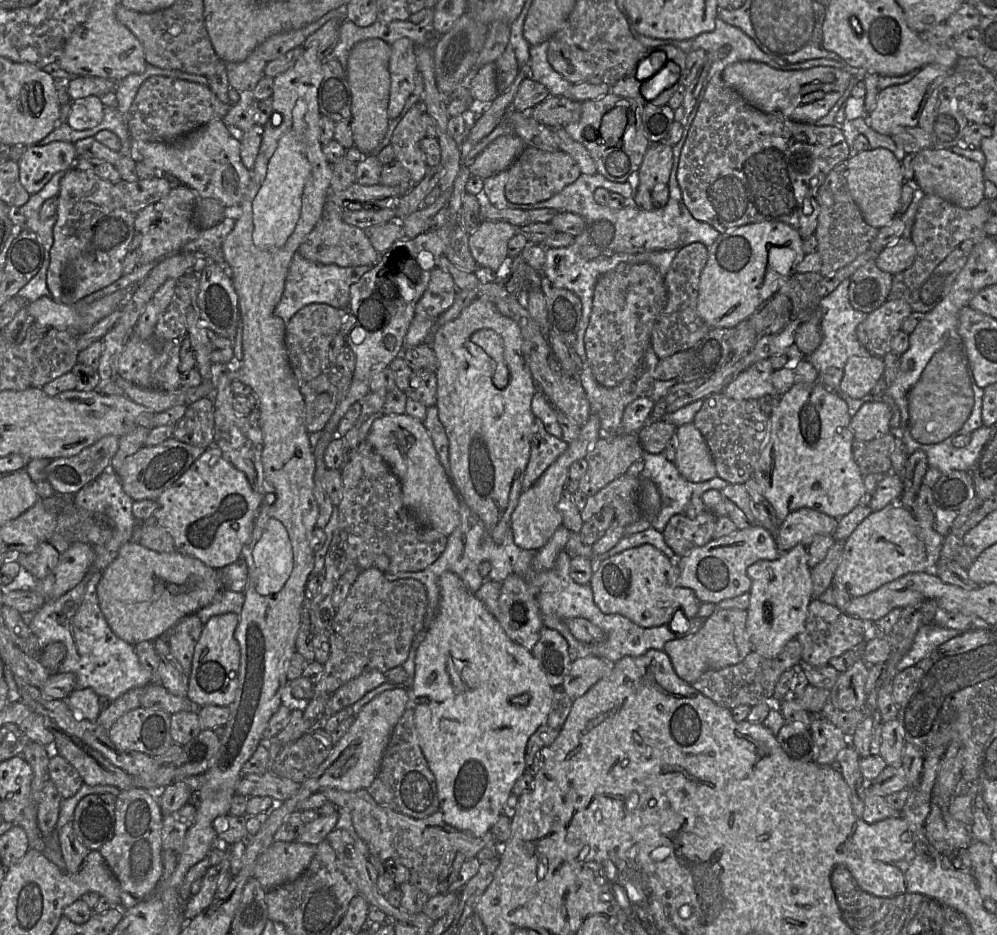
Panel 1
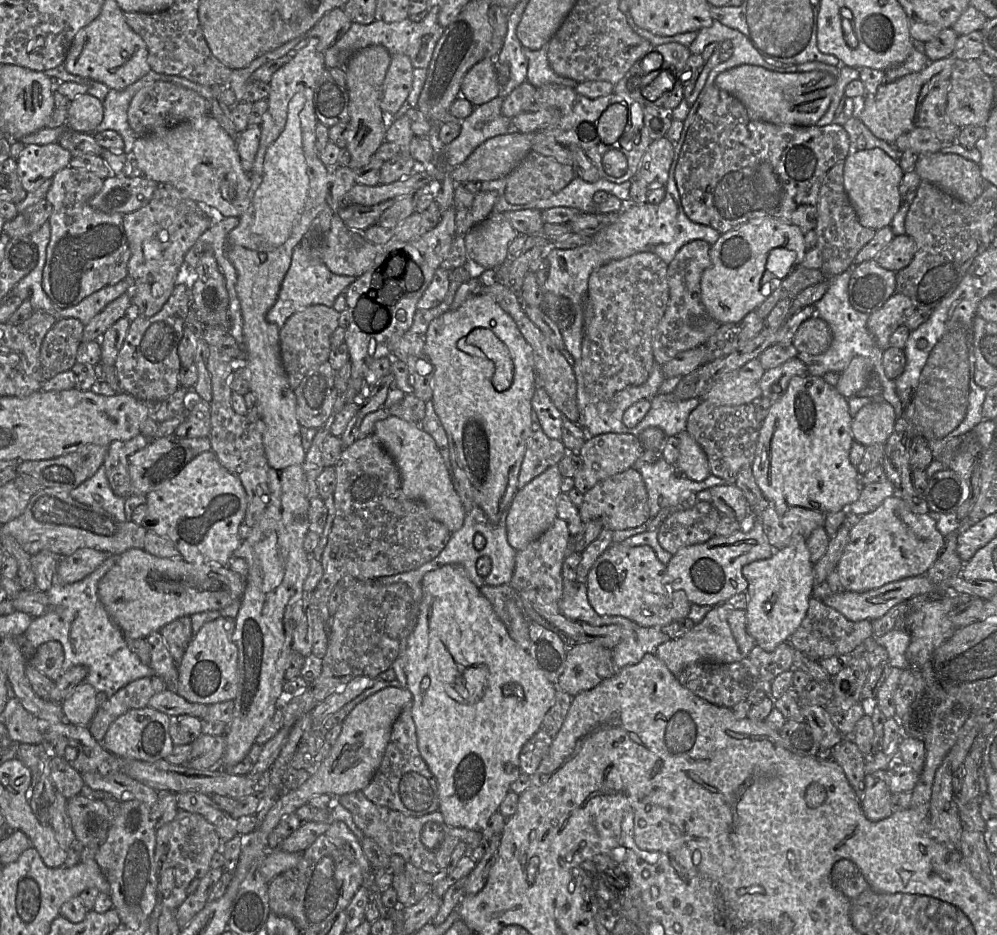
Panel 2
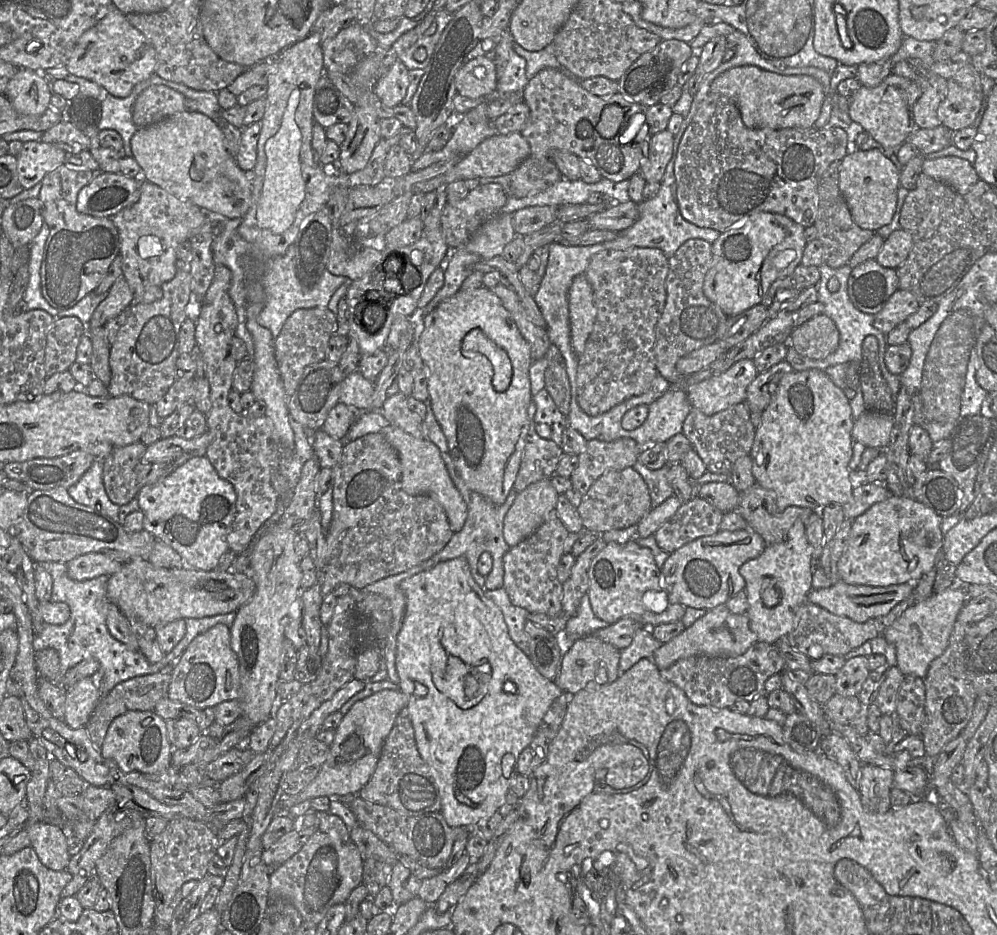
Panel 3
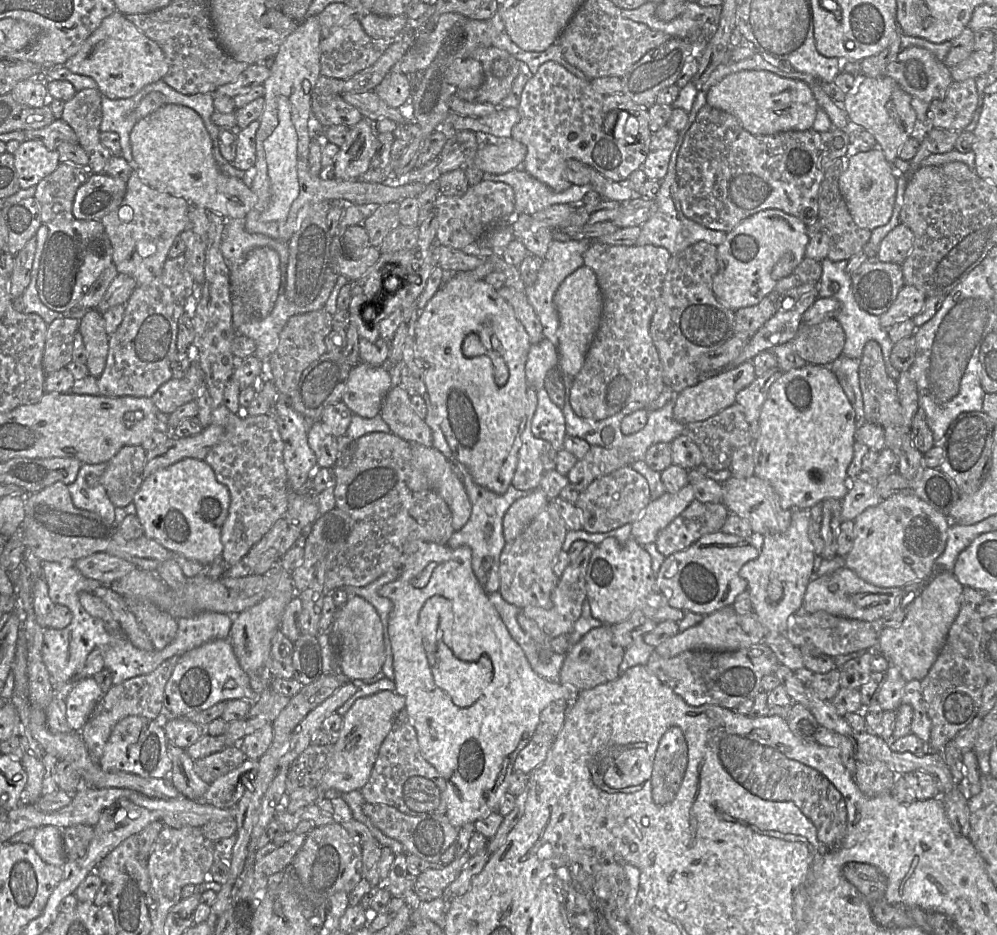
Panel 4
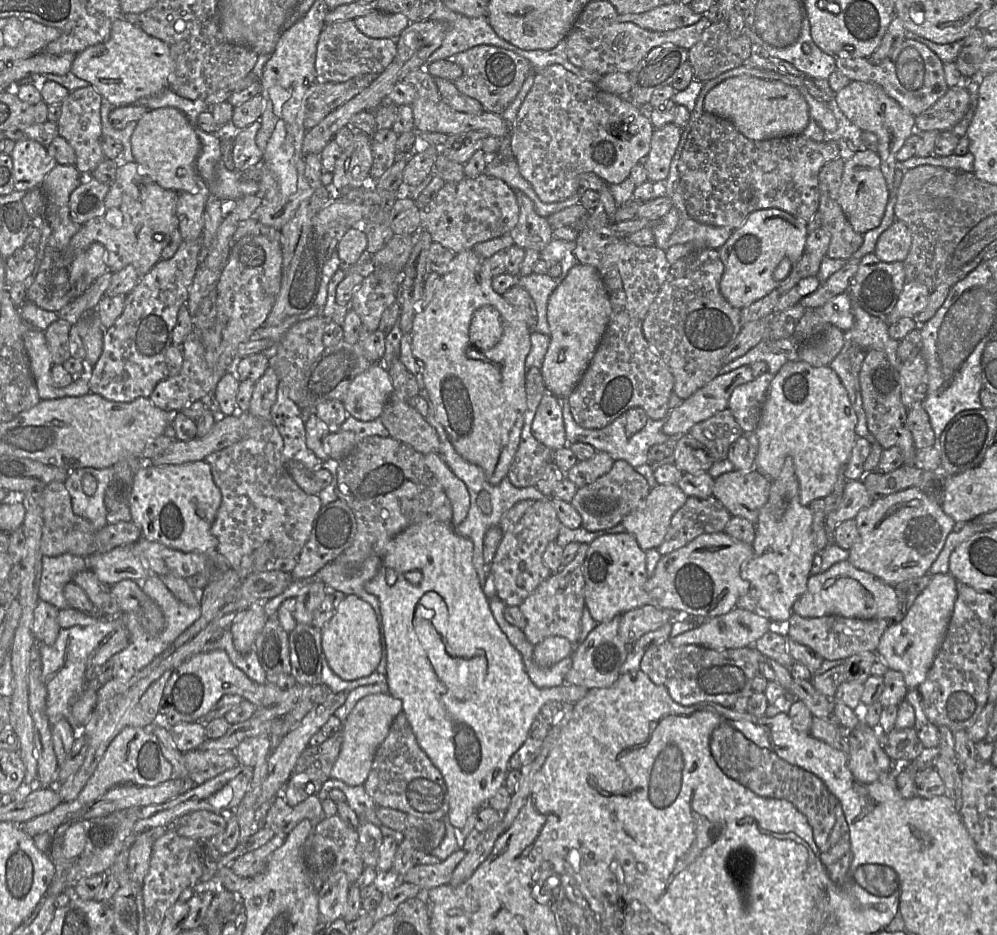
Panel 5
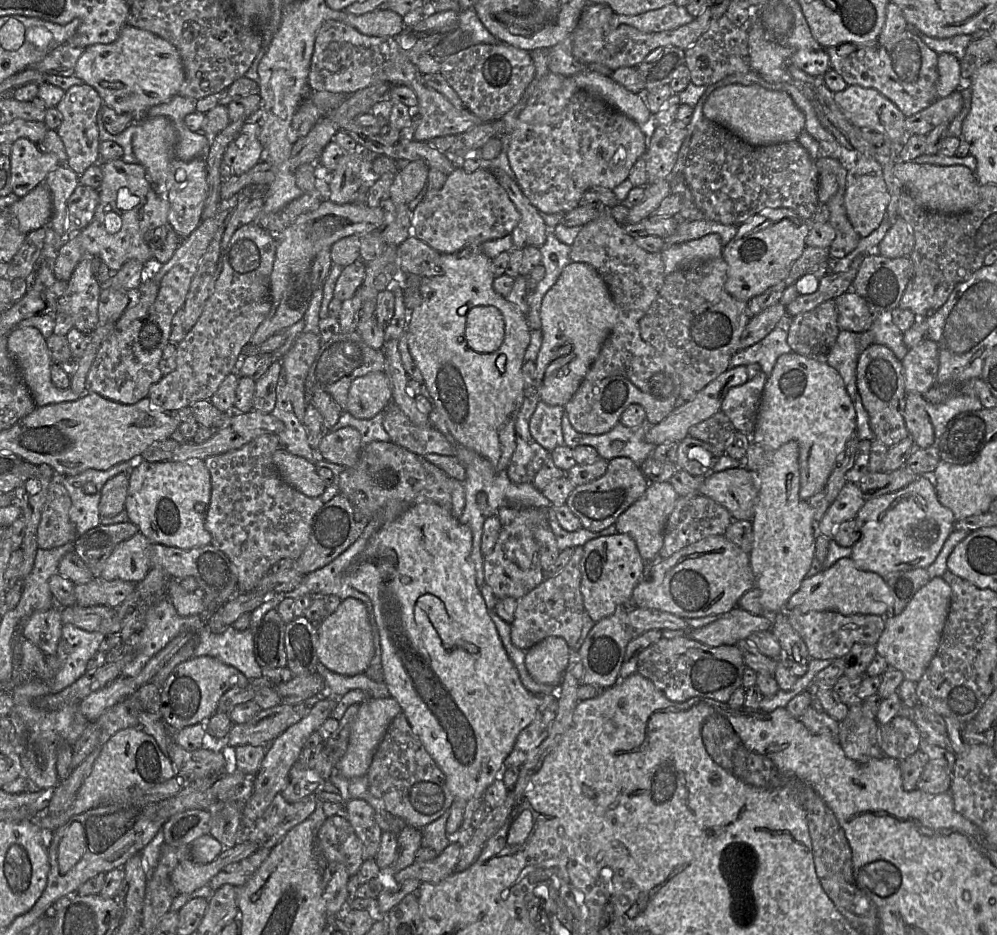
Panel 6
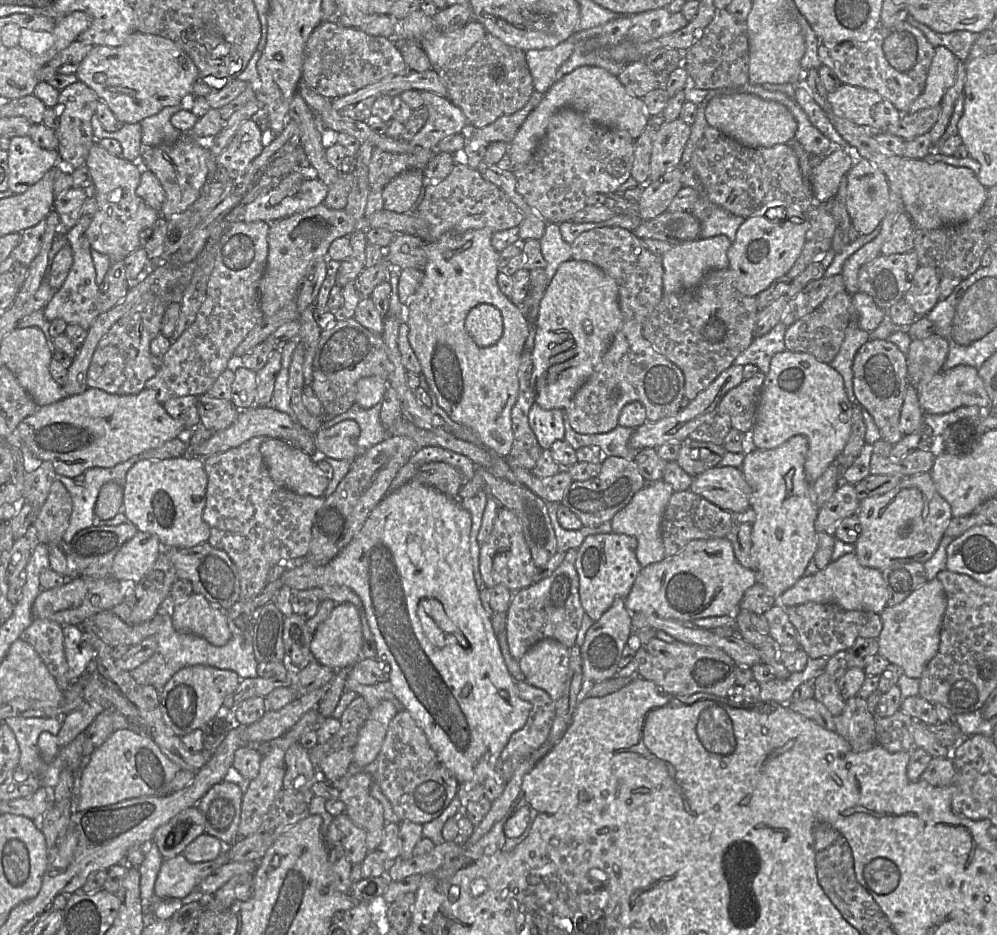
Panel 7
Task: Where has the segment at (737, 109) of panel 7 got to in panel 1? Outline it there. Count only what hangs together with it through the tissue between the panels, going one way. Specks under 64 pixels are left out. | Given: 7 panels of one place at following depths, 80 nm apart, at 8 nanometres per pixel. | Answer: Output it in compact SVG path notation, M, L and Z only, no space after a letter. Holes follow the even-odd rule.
M738 61L728 65L721 77L738 91L754 108L770 114L780 114L787 119L815 123L824 117L843 95L857 70L829 66L783 71L756 61Z

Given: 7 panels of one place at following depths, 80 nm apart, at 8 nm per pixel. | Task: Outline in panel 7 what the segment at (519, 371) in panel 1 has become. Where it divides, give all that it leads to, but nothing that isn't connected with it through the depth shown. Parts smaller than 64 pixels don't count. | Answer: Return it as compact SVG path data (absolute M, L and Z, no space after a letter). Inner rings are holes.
M488 229L449 232L433 242L426 242L427 263L423 280L405 308L405 321L409 327L408 339L418 358L422 373L437 398L438 405L451 420L475 431L482 444L495 455L506 458L513 447L511 411L519 394L518 369L529 336L531 323L522 307L505 296L497 284L499 253L492 244L493 233ZM479 304L491 304L501 312L503 335L490 347L479 347L465 329L465 320L472 308Z

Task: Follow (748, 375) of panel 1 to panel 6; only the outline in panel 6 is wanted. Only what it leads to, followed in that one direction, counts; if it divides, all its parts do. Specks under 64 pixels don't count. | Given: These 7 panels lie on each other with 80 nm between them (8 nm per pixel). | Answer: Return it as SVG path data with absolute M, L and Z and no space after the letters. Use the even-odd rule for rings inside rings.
M737 366L725 371L698 392L694 399L688 401L682 407L675 408L663 421L653 425L646 433L645 441L654 445L671 442L680 443L689 435L689 430L693 426L700 424L721 411L722 403L731 388L743 385L747 381L749 379L746 366Z

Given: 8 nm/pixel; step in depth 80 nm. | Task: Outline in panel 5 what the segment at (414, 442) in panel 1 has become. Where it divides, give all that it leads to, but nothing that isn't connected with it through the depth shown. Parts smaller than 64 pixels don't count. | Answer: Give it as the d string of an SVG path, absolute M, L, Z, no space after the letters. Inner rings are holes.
M429 453L425 464L443 487L452 506L452 523L455 528L466 518L470 507L470 496L466 485L451 471L442 456Z

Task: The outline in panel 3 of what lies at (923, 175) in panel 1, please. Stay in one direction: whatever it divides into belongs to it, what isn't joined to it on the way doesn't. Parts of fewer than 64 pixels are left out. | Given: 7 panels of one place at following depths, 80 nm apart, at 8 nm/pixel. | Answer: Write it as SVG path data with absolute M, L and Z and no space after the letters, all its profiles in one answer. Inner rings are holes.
M956 156L925 157L922 173L948 184L960 194L966 194L980 179L972 163Z

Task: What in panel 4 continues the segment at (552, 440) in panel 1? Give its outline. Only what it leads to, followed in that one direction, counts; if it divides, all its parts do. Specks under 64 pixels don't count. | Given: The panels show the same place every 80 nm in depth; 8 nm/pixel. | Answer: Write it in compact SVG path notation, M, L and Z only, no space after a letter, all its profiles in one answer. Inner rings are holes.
M527 387L527 421L521 435L518 463L511 481L518 490L530 492L539 487L543 476L556 469L557 451L546 440L536 438L531 429L538 400L537 391Z

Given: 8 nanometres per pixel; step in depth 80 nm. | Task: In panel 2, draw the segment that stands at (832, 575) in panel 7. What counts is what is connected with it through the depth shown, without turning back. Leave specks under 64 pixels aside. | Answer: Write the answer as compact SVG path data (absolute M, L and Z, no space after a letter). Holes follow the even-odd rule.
M920 575L887 583L866 592L844 591L832 594L822 602L850 621L876 620L884 616L893 606L932 590L933 584L929 578Z

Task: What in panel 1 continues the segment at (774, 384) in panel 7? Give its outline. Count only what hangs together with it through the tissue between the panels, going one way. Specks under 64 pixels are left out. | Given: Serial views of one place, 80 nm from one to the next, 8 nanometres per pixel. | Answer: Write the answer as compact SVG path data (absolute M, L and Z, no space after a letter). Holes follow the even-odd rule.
M820 382L795 384L779 397L770 414L768 433L753 472L753 478L781 522L791 512L801 508L810 508L839 520L867 497L864 476L853 457L854 434L850 423L851 416L848 413L846 401Z

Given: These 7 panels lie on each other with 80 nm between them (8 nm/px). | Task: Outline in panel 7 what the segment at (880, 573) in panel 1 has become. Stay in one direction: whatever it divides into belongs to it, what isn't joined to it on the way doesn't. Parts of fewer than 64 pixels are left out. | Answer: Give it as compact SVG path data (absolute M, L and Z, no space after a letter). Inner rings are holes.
M930 473L902 478L899 484L887 493L861 500L857 515L861 524L861 534L855 544L858 561L865 567L880 571L894 564L924 564L936 552L953 518L951 506L936 490Z

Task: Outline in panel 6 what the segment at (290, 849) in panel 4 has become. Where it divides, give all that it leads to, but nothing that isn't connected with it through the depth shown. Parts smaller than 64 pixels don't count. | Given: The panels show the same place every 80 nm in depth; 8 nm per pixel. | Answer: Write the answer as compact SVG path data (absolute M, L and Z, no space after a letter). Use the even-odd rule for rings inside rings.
M259 848L247 858L225 866L217 875L211 878L208 886L216 891L225 884L231 884L235 887L244 885L269 854L270 849Z

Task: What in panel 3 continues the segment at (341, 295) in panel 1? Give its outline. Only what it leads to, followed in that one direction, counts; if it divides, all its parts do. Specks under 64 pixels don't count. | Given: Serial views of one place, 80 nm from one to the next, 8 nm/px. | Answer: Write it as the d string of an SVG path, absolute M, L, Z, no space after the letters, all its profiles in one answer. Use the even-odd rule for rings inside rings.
M290 245L282 257L269 260L265 264L263 285L266 302L257 318L262 327L269 329L276 339L288 317L297 309L326 308L335 291L349 279L344 276L333 275L327 269L320 281L311 286L301 286L294 275L295 247Z

